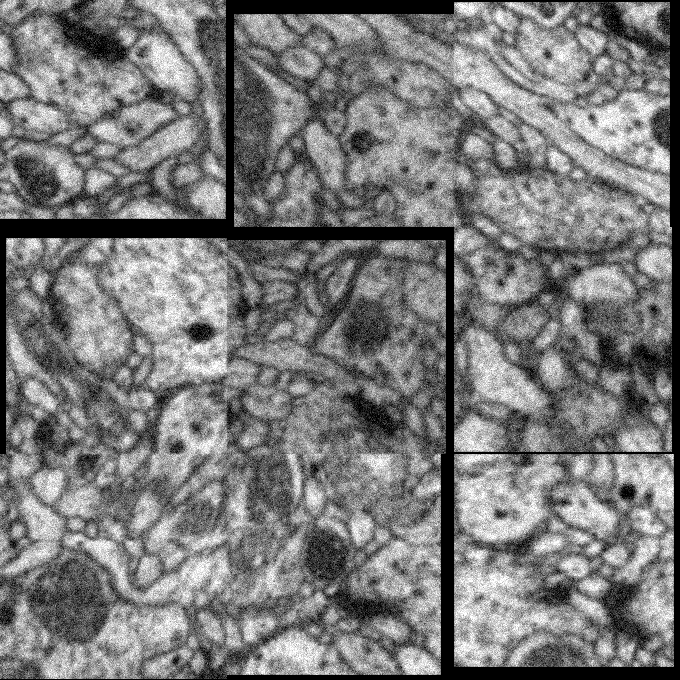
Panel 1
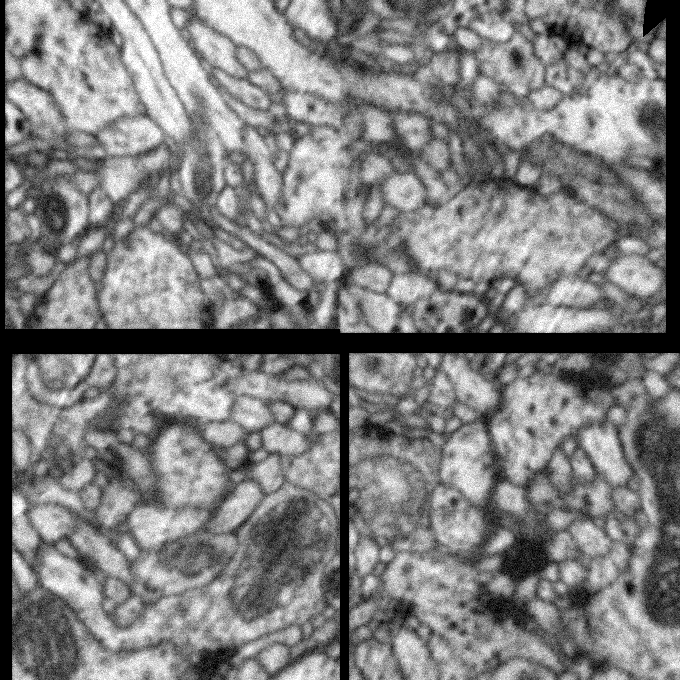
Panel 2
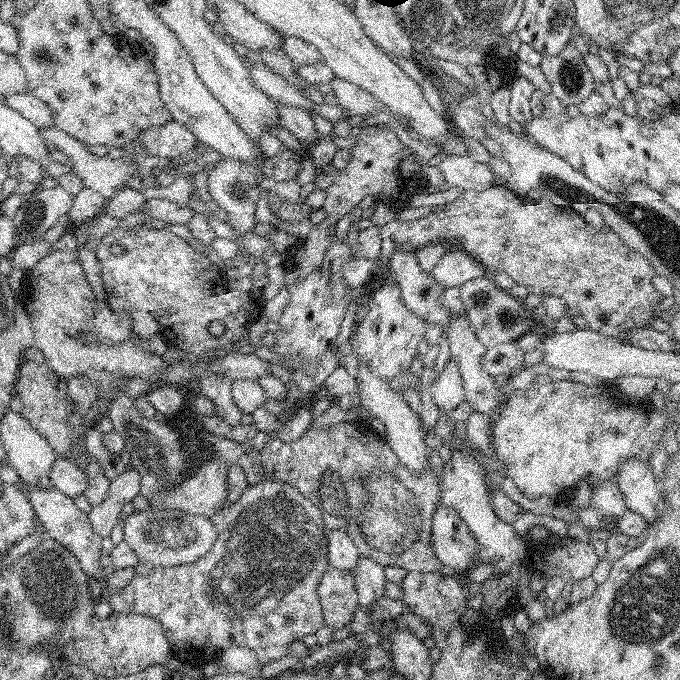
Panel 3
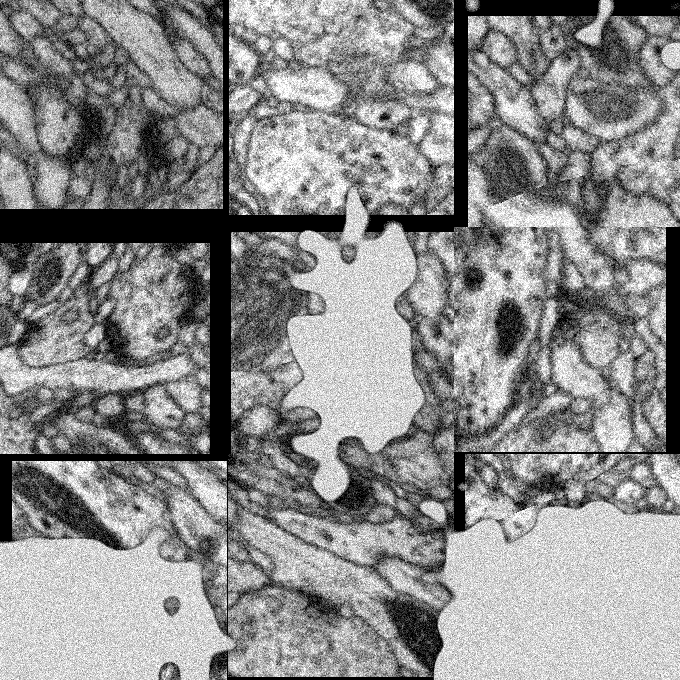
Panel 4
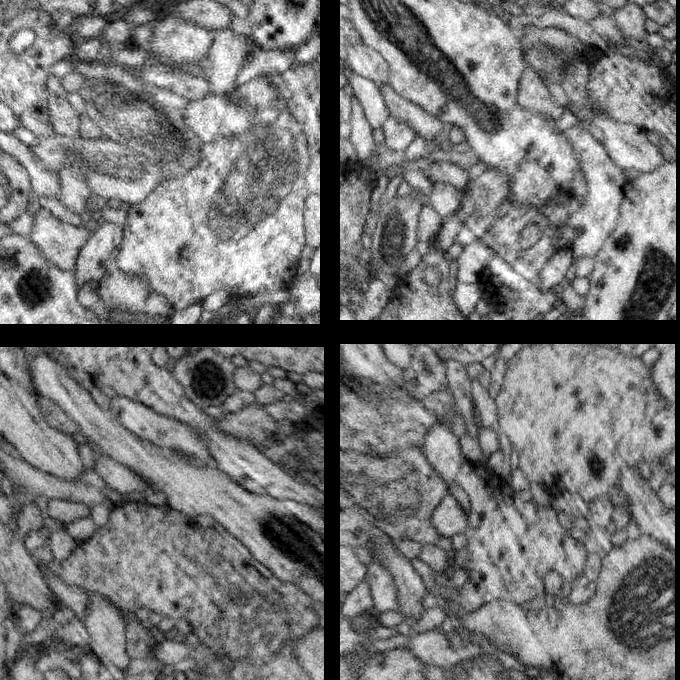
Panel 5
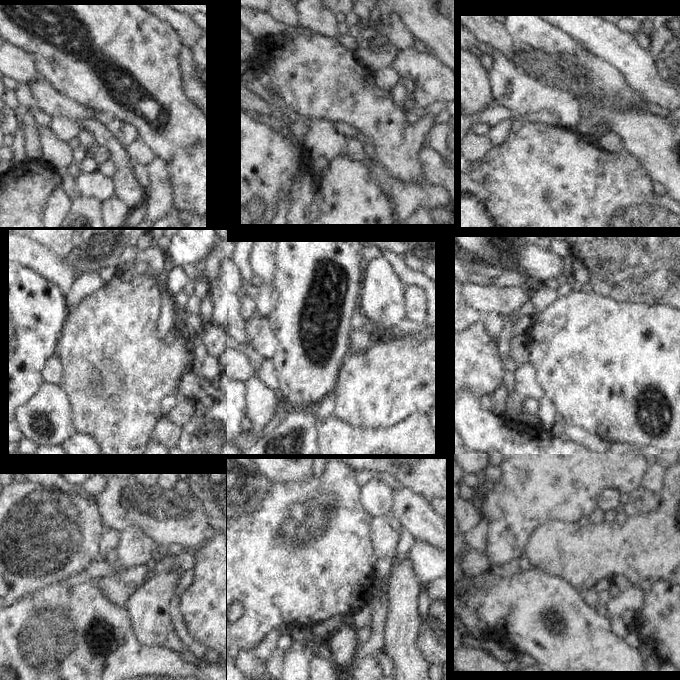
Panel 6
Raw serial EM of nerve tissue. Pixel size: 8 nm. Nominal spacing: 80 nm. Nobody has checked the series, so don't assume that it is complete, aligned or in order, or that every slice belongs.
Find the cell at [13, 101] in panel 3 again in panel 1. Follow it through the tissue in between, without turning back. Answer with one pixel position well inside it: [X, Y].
[38, 118]

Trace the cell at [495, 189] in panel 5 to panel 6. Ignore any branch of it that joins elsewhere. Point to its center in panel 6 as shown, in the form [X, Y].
[160, 197]

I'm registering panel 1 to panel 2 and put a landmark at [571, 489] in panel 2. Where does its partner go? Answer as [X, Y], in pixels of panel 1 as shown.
[638, 481]

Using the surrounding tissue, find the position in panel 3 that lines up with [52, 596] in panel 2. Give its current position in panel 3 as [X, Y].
[61, 545]

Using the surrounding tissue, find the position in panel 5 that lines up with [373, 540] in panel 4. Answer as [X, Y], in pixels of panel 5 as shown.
[227, 434]

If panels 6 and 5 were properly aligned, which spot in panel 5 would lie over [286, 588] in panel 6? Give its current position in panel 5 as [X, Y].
[220, 264]

